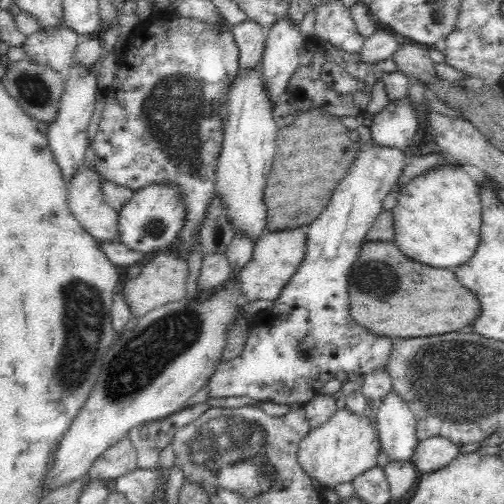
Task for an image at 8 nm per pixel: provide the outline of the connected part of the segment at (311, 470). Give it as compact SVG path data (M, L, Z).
M346 409L337 410L324 424L311 428L300 441L297 461L300 468L317 480L323 490L350 482L365 470L382 461L374 416L366 418L350 414Z

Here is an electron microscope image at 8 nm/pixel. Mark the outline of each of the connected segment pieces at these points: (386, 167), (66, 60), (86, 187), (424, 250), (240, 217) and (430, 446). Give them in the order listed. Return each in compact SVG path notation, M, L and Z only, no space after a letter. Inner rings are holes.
M369 141L361 149L361 152L356 152L356 158L354 162L351 162L350 172L342 178L342 182L338 184L336 192L332 194L326 209L319 215L314 222L310 223L305 227L306 229L306 254L302 259L301 265L296 269L296 272L290 277L290 280L282 287L278 298L273 300L272 306L267 308L272 319L280 319L282 322L274 324L271 322L268 324L268 328L272 330L270 334L247 334L246 342L244 345L244 351L240 356L236 356L232 360L223 361L218 363L216 370L212 372L212 376L207 380L207 384L210 388L210 397L223 397L223 396L250 396L254 400L262 400L266 402L274 402L276 404L288 404L294 403L296 405L306 404L309 400L312 400L316 395L318 395L318 390L324 386L324 383L332 379L336 372L346 372L346 373L356 373L361 376L366 374L372 374L372 372L378 372L378 370L387 370L387 364L389 362L390 356L392 355L393 342L391 338L387 336L380 336L373 334L368 329L360 326L355 320L351 319L350 307L349 307L349 294L348 294L348 279L350 267L354 260L357 259L359 248L361 244L366 241L366 233L369 231L370 226L374 224L378 214L380 214L383 209L382 201L385 196L391 192L393 185L397 181L398 176L402 172L406 164L406 156L403 150L398 148L389 147L374 147L374 143Z
M65 21L57 24L51 31L41 28L26 38L26 57L30 61L50 65L65 77L70 65L74 64L78 36Z
M86 162L70 177L67 201L79 224L96 240L118 240L118 216L104 200L103 178Z
M461 165L436 166L410 180L398 190L398 203L391 210L394 216L396 246L410 260L434 268L462 266L478 250L482 227L482 205L479 184Z
M261 64L244 69L242 74L237 75L228 94L228 116L223 148L218 160L216 196L224 199L235 230L248 233L254 242L266 232L266 206L263 206L261 198L276 148L274 140L277 140L277 125L273 118L274 108Z
M431 436L417 442L409 461L422 473L445 467L459 455L458 446L443 436Z

